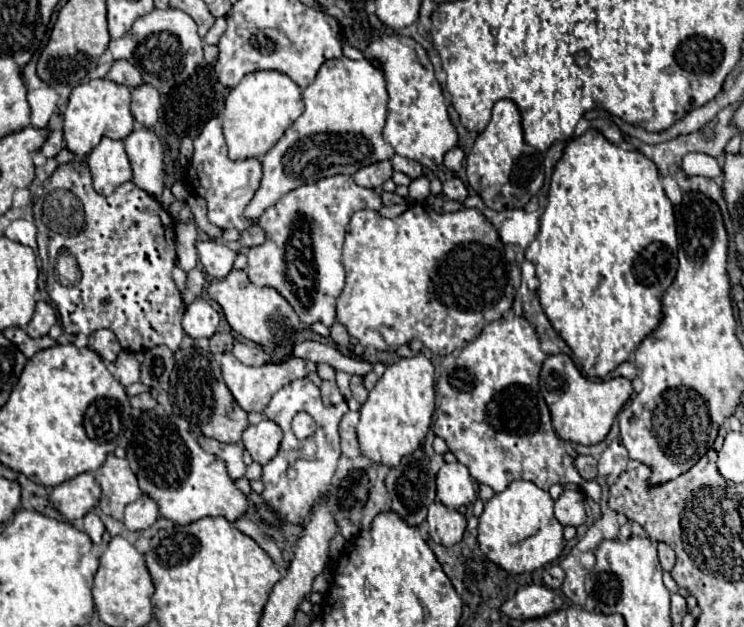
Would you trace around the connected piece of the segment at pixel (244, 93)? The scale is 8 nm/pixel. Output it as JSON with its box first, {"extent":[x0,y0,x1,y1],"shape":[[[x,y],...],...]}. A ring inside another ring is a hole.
{"extent":[223,70,303,160],"shape":[[[261,70],[247,74],[239,86],[235,86],[227,100],[223,112],[223,134],[229,148],[231,160],[263,158],[271,146],[283,136],[283,132],[301,116],[303,102],[299,86],[275,70]]]}

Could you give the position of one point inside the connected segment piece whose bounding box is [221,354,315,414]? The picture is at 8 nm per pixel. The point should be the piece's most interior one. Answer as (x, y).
(252, 387)

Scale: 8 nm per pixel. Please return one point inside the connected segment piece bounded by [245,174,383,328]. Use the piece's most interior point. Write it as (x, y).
(301, 258)

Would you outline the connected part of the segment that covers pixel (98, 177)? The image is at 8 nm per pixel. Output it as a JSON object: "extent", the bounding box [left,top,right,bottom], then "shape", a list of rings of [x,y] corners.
{"extent":[87,138,131,196],"shape":[[[103,138],[89,154],[87,164],[93,176],[93,188],[103,196],[113,194],[117,186],[131,180],[131,164],[121,140]]]}

